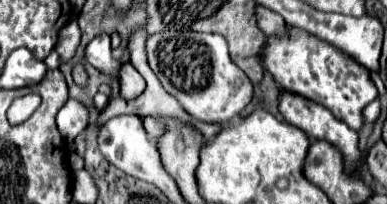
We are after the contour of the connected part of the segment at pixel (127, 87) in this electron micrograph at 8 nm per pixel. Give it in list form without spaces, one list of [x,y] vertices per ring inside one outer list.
[[[124,63],[122,65],[124,69],[122,69],[122,77],[120,77],[120,97],[122,99],[134,99],[134,97],[138,97],[144,89],[146,89],[146,81],[142,79],[142,75],[130,65],[130,63]]]

